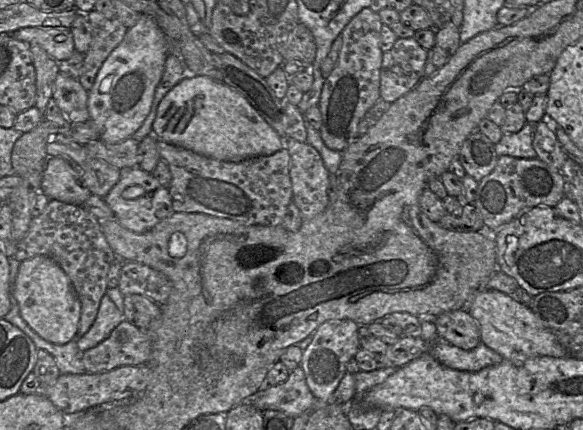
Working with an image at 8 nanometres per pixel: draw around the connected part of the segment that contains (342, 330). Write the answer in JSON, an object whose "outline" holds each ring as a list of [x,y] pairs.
{"outline":[[[349,319],[326,321],[315,330],[310,344],[303,350],[300,367],[318,403],[332,402],[333,393],[347,372],[347,363],[360,349],[358,327],[356,322]]]}

